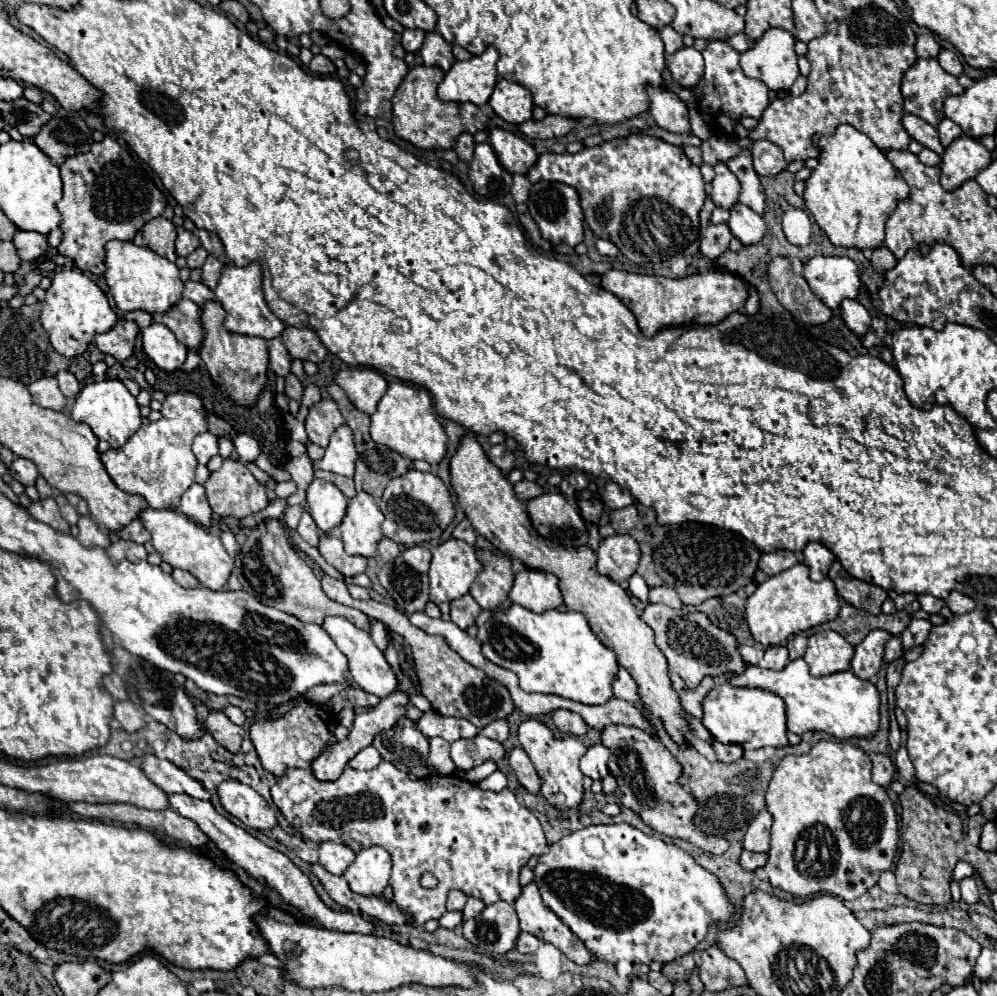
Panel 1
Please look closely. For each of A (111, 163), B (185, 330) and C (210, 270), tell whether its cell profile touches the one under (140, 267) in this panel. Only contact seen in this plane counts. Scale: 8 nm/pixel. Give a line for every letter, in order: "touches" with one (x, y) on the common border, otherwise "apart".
A: touches (104, 250)
B: touches (167, 309)
C: apart

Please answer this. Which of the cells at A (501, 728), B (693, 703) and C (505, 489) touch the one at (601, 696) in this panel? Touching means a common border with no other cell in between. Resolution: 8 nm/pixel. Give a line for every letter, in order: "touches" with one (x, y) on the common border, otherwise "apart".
A: apart
B: apart
C: touches (596, 635)

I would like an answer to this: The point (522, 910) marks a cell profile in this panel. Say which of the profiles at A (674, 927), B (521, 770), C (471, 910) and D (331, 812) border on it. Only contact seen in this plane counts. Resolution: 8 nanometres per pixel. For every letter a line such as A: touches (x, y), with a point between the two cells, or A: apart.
A: touches (562, 921)
B: apart
C: apart
D: touches (518, 895)

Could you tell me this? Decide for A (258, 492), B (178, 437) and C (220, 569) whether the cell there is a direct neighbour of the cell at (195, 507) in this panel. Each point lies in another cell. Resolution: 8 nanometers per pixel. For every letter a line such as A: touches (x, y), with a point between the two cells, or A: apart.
A: touches (207, 499)
B: touches (183, 494)
C: touches (193, 520)

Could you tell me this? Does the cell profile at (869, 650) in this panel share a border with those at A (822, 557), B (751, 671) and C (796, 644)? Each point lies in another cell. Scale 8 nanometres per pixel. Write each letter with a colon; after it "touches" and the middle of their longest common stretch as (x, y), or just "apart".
A: apart
B: touches (859, 677)
C: apart

